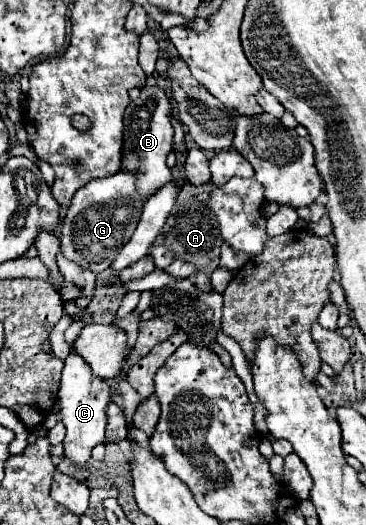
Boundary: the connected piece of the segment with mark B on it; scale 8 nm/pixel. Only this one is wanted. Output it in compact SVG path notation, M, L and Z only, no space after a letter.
M159 86L141 88L139 98L133 100L125 110L121 172L131 172L135 176L135 184L141 198L153 196L163 184L167 184L167 180L171 180L171 170L165 164L167 154L173 150L173 126L169 122L169 116L169 96Z

